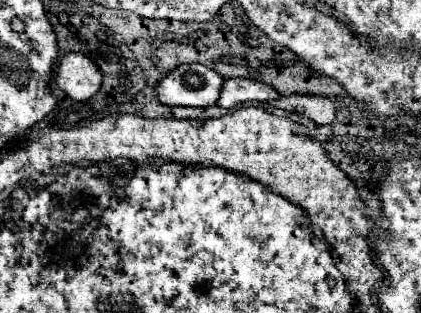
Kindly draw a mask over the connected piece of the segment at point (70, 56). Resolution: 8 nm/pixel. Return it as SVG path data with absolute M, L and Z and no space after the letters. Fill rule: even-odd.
M67 53L57 69L57 85L73 99L91 99L103 83L101 69L83 53Z

